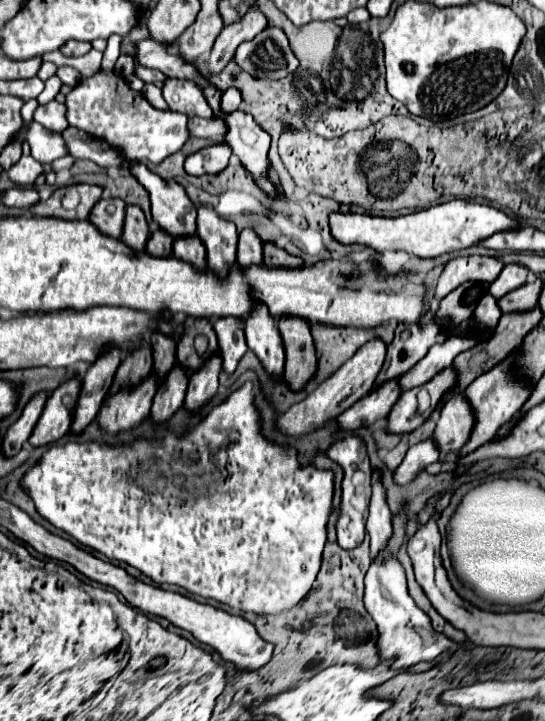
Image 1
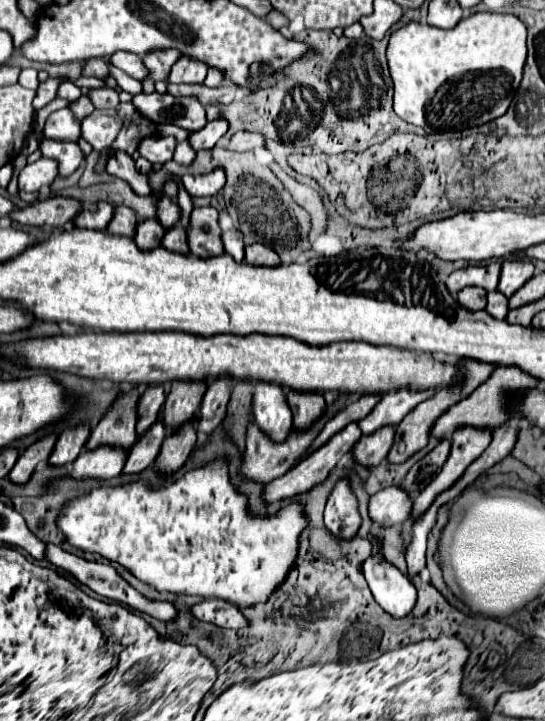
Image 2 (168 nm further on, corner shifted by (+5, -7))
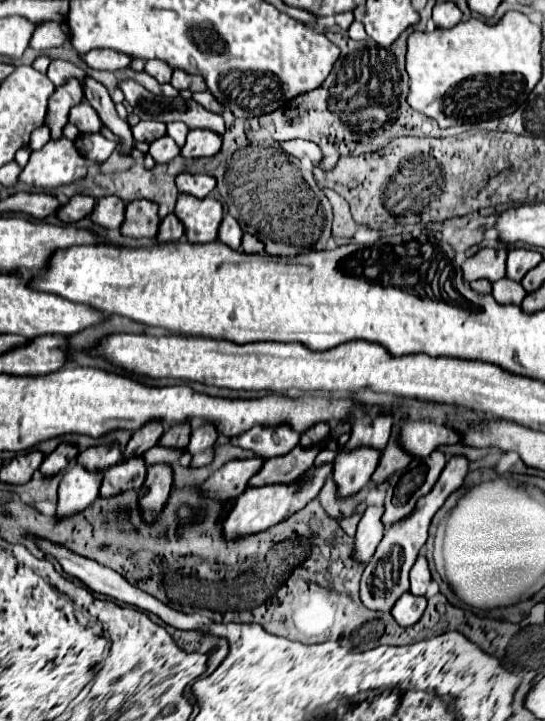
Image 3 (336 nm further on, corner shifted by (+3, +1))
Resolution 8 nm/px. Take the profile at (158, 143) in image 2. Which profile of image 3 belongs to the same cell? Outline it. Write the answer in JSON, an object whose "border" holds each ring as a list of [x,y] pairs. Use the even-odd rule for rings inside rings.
{"border":[[[165,135],[151,143],[149,155],[155,159],[155,163],[169,163],[173,157],[179,155],[179,151],[181,151],[179,145],[169,135]]]}

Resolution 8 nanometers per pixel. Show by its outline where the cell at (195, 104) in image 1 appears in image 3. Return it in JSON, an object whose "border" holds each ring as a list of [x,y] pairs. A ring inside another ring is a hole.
{"border":[[[119,79],[119,89],[123,91],[125,101],[133,107],[133,113],[141,119],[155,119],[163,123],[183,121],[191,129],[209,129],[217,135],[225,133],[225,121],[221,115],[209,113],[193,99],[183,101],[181,97],[171,99],[165,95],[153,95],[133,79]]]}

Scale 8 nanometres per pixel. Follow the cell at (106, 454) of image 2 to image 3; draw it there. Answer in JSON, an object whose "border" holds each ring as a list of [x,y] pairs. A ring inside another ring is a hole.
{"border":[[[71,463],[59,483],[55,517],[63,519],[69,515],[77,515],[81,513],[81,509],[89,507],[99,495],[101,477],[103,473],[99,471],[85,471],[79,463]]]}

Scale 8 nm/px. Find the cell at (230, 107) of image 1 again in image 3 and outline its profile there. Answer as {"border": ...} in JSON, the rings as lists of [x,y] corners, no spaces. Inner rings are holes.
{"border":[[[193,129],[187,135],[187,143],[181,149],[181,155],[187,159],[201,159],[201,157],[217,155],[219,149],[221,149],[221,137],[219,135],[215,135],[213,131]]]}

